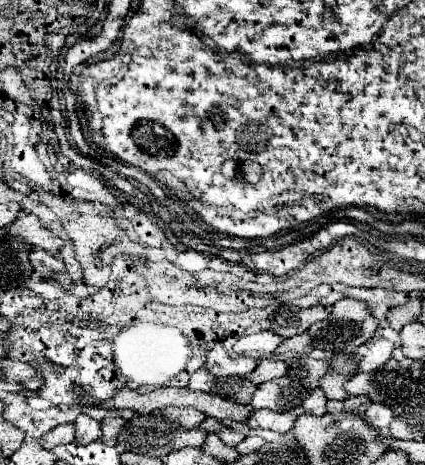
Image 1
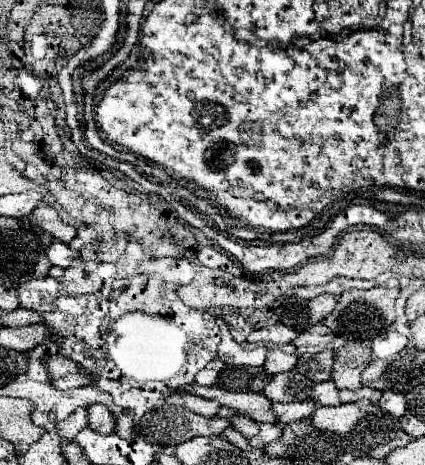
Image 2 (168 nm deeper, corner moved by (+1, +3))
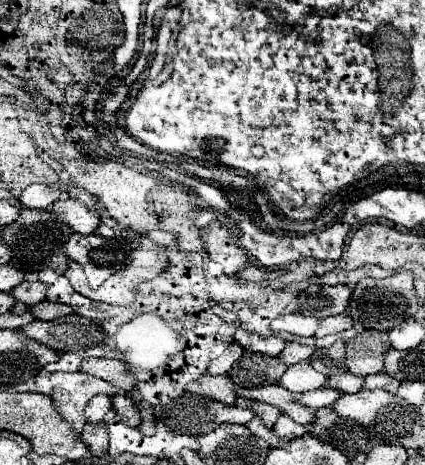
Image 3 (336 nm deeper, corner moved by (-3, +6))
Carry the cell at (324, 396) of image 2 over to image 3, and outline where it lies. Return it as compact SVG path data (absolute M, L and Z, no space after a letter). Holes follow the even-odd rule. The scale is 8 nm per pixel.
M344 372L344 374L328 378L328 386L342 392L342 394L354 394L354 392L362 390L362 378L354 376L354 374L350 376L348 372Z

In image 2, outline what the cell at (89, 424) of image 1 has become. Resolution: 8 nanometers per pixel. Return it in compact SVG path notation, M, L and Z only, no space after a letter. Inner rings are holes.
M90 405L88 407L88 415L90 415L90 429L94 429L96 433L102 433L102 435L108 435L108 433L114 433L116 429L116 419L112 415L112 411L104 405Z

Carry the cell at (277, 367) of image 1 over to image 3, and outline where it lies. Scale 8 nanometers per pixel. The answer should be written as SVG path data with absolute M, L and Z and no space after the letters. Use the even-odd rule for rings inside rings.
M290 342L282 354L278 356L278 360L286 366L292 366L292 364L298 364L302 360L308 360L312 354L314 354L316 346L306 346L306 344L300 344L300 342Z

